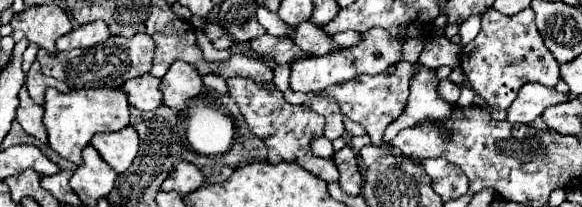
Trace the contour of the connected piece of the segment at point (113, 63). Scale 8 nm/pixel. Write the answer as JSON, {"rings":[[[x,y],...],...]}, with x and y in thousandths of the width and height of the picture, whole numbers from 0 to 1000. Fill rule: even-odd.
{"rings":[[[234,159],[230,179],[199,179],[192,169],[186,198],[148,227],[148,237],[127,237],[127,246],[107,246],[96,275],[86,275],[76,237],[65,246],[62,285],[76,304],[76,353],[82,372],[113,391],[120,430],[151,430],[151,420],[210,420],[220,382],[241,372],[247,353],[258,353],[261,333],[261,275],[265,275],[265,198],[258,169]],[[82,304],[82,324],[79,324]],[[82,333],[82,343],[79,343]]]}

